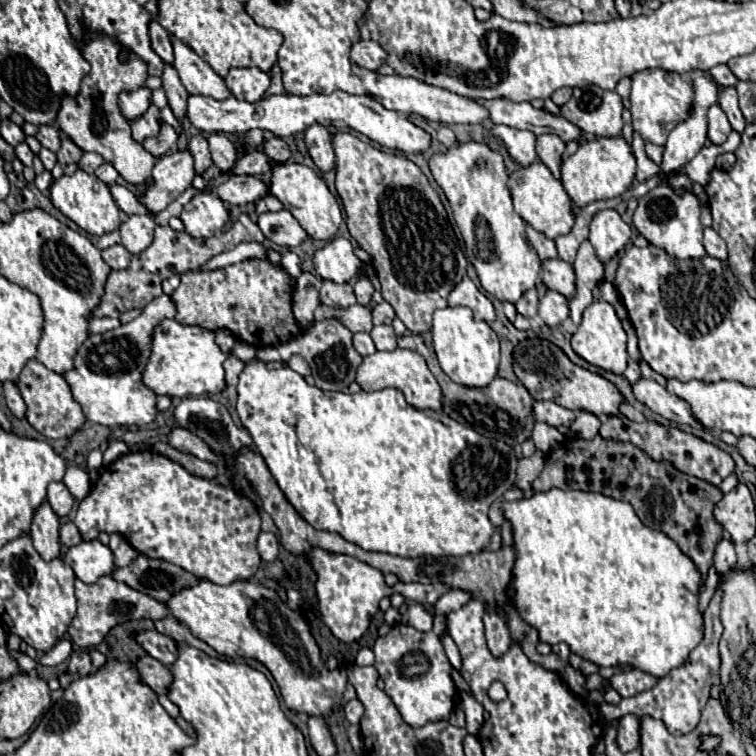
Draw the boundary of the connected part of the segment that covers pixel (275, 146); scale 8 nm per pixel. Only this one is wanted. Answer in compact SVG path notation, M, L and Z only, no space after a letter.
M273 137L273 139L265 141L265 143L263 143L263 151L265 151L271 159L275 159L277 163L285 163L285 161L291 157L291 151L289 151L287 143L285 143L283 139L279 139L279 137Z

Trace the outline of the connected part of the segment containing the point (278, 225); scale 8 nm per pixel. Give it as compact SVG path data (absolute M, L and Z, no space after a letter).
M285 209L279 213L261 213L257 225L263 231L263 235L275 245L297 247L303 239L307 239L307 233L303 231L303 227Z

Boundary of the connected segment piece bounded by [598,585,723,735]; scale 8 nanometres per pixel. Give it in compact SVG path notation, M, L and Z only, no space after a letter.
M717 585L715 595L711 597L709 607L703 613L705 627L703 627L703 639L701 643L689 653L687 661L673 669L669 675L665 675L653 689L639 693L637 697L623 699L617 705L602 703L599 705L601 716L608 722L620 719L623 715L631 714L637 717L649 715L655 719L661 719L671 735L685 735L697 727L697 721L701 717L701 709L705 707L705 701L709 699L709 689L713 683L719 681L719 639L721 639L721 621L719 621L719 605L721 605L721 587Z

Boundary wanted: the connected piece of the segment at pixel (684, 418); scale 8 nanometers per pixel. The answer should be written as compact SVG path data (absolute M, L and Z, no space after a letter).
M641 379L641 381L633 383L633 393L641 403L645 403L651 411L659 413L661 417L665 417L677 425L689 425L693 429L705 429L695 419L691 405L685 399L667 391L667 387L661 387L657 381Z

